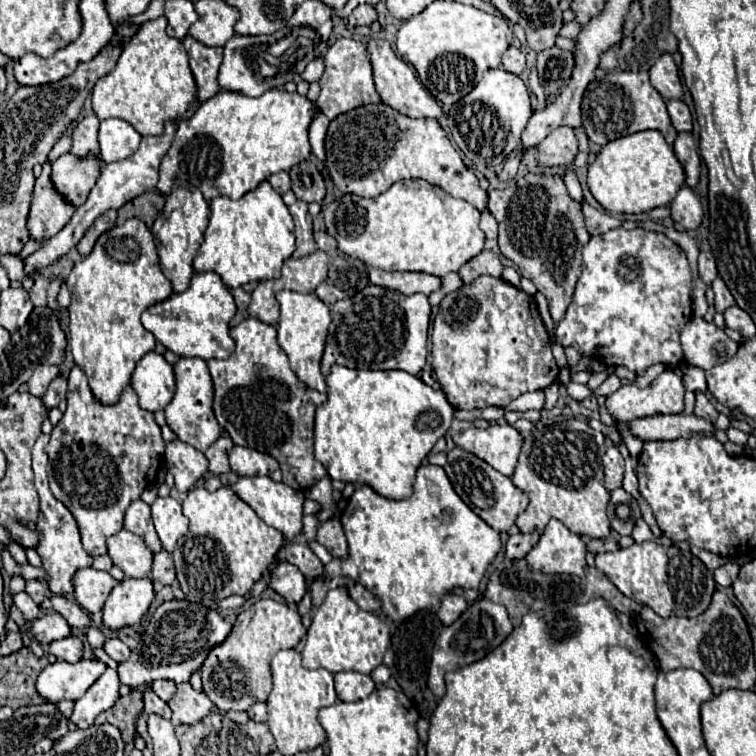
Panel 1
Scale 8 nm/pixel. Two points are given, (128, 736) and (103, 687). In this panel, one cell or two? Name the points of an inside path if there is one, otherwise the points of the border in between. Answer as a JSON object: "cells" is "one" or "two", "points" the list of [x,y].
{"cells":"two","points":[[93,725],[95,719],[102,712],[112,708],[120,696]]}

